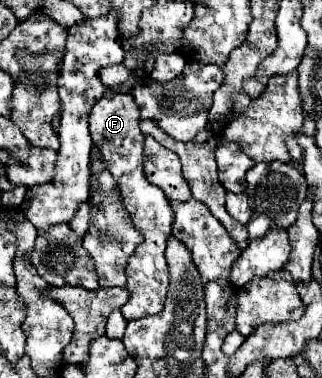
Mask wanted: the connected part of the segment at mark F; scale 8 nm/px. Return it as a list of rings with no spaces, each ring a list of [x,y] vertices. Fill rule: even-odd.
[[[107,91],[105,97],[99,99],[89,113],[89,131],[91,131],[93,143],[97,143],[103,153],[107,169],[111,171],[111,175],[115,177],[115,181],[121,189],[121,197],[133,217],[135,227],[141,229],[141,233],[143,233],[141,245],[133,251],[133,255],[129,257],[129,263],[127,263],[127,271],[125,271],[127,273],[127,291],[131,295],[129,295],[129,301],[121,307],[121,313],[127,321],[135,321],[135,319],[149,317],[149,315],[159,315],[163,311],[163,305],[167,299],[167,289],[169,289],[169,269],[167,269],[167,259],[165,259],[165,247],[171,237],[171,227],[173,227],[175,215],[173,215],[173,209],[171,209],[169,201],[165,199],[163,191],[159,187],[151,185],[147,181],[147,177],[143,177],[143,139],[145,139],[145,135],[139,129],[139,107],[135,105],[135,101],[131,101],[131,95]]]

